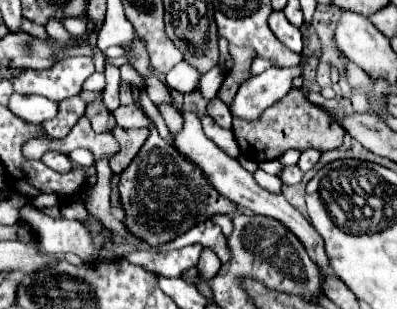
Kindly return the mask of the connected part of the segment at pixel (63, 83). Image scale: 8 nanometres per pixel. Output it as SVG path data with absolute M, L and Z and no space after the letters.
M74 56L58 62L50 70L24 70L14 78L14 90L20 94L40 94L54 100L70 98L70 88L82 86L82 82L94 74L92 58Z

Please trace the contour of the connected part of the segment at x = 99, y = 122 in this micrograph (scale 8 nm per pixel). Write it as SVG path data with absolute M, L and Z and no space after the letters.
M102 97L87 104L85 115L92 123L94 132L98 134L111 130L116 125L115 118L104 106Z

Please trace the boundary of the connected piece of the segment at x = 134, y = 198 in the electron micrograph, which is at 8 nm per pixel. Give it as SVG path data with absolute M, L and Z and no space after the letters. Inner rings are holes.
M150 130L150 138L140 148L138 156L120 174L120 200L126 212L124 224L138 238L146 240L150 246L164 244L192 226L208 220L214 214L234 214L236 204L220 196L202 174L198 166L188 164L172 146L168 146L156 130ZM138 212L146 212L152 220L138 222Z

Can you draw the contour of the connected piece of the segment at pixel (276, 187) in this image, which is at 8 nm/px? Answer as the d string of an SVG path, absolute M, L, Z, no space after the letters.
M256 170L254 172L254 180L258 182L258 186L262 186L264 190L270 190L270 192L274 192L274 194L282 194L282 182L280 182L280 178L278 176L270 176L270 174L266 174L264 170Z

